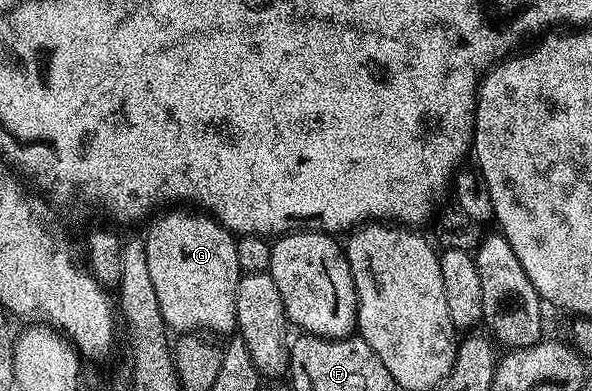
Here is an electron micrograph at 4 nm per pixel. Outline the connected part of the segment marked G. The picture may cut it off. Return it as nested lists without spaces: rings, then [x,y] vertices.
[[[201,210],[165,212],[143,232],[151,274],[166,329],[177,334],[206,330],[229,334],[237,327],[237,291],[243,275],[235,254],[234,233]]]

